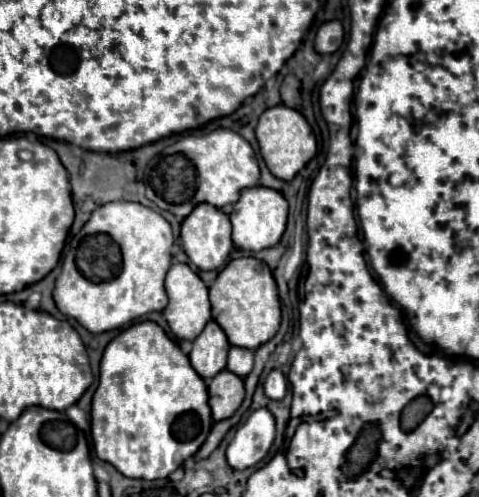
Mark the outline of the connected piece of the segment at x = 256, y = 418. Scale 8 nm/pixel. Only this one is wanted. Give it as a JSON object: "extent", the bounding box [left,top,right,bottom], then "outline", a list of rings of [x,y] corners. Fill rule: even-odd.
{"extent":[226,409,274,469],"outline":[[[256,409],[236,431],[226,449],[232,469],[248,469],[260,463],[274,443],[274,415],[268,409]]]}

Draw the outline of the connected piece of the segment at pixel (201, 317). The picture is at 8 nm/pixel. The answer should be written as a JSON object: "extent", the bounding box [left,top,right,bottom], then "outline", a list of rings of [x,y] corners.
{"extent":[162,263,210,339],"outline":[[[172,263],[168,275],[166,275],[166,293],[168,293],[168,305],[162,311],[172,333],[178,339],[196,339],[204,325],[210,321],[210,301],[208,301],[208,287],[204,281],[186,265],[186,263]]]}

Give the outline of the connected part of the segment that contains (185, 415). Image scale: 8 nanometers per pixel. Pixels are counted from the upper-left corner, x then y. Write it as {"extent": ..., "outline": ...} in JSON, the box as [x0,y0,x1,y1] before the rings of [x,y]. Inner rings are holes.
{"extent":[92,321,212,479],"outline":[[[140,321],[118,333],[104,349],[100,361],[100,381],[92,399],[92,439],[96,455],[132,479],[166,479],[186,459],[194,457],[208,431],[212,413],[208,407],[208,387],[192,369],[188,355],[182,353],[166,331],[154,321]]]}

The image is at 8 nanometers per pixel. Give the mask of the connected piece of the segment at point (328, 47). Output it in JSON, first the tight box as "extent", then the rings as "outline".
{"extent":[316,21,344,55],"outline":[[[328,21],[324,23],[316,33],[316,51],[320,55],[334,53],[344,41],[344,29],[340,21]]]}

